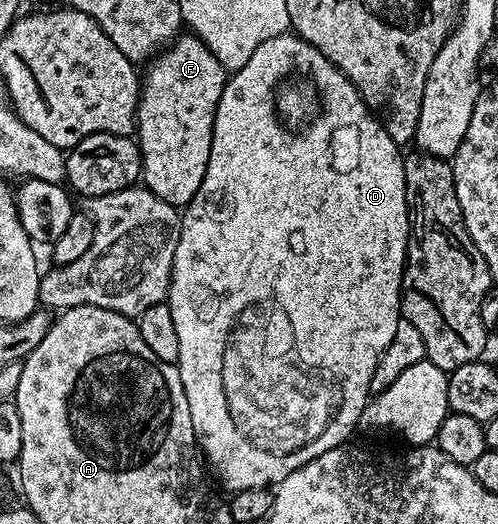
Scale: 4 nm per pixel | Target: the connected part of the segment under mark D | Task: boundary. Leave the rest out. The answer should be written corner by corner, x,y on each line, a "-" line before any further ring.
282,32
270,38
269,41
263,43
251,57
244,59
244,61
242,61
238,66
241,67
239,67
238,70
234,72
234,74
232,71
232,73
226,77
225,87
219,96
219,104
217,105
215,120
213,121
213,143
211,144
211,152
209,153
209,163
205,169
205,179
202,180
201,187
199,188
197,195
193,197
191,201
189,201
188,206
184,207
183,217
179,222
179,233
181,232
181,235
178,233
175,238
176,246
174,248
173,269
170,272
170,282
167,297
169,319
173,325
175,367
177,366
177,374
179,377
181,377
181,390
183,393
185,393
185,406
187,409
189,409
189,422
191,425
193,425
193,434
195,437
197,437
197,442
199,445
201,445
201,450
203,453
205,453
205,458
207,461
209,461
210,468
213,469
215,473
217,473
218,480
221,481
227,489
229,489
229,492
240,492
246,490
247,488
259,488
260,486
266,488
272,487
274,484
281,483
283,479
285,479
291,472
295,472
299,468
303,468
307,465
307,463
309,463
309,461
303,458
303,456
293,456
293,458
273,458
273,456
267,456
267,392
221,392
221,386
219,386
219,376
217,376
215,372
227,372
227,370
215,370
215,368
217,368
217,356
219,356
219,360
225,360
225,366
229,366
229,360
231,360
231,358
229,358
231,350
225,350
225,358
223,358
223,354
219,354
219,346
221,346
223,330
227,328
227,324
229,324
231,320
235,322
235,318
231,316
231,314
233,314
233,310
235,310
239,316
243,316
243,318
245,318
245,376
261,376
261,360
259,360
259,354
261,354
261,352
259,352
259,346
255,344
255,340
257,340
257,338
255,338
255,330
259,330
259,326
261,326
261,324
253,324
253,322
261,322
261,310
247,310
247,308
251,308
249,300
257,300
257,298
269,296
271,292
273,292
273,294
277,296
277,300
279,300
279,302
285,306
287,314
291,314
291,316
293,316
293,322
295,322
297,330
299,330
301,334
307,334
307,336
311,338
311,348
307,348
307,350
315,352
315,356
321,360
321,364
323,364
323,366
325,366
329,372
333,372
333,374
337,376
339,394
341,394
341,396
345,396
345,406
325,406
325,408
319,408
319,410
315,408
315,412
313,412
313,418
315,418
315,420
311,420
311,422
307,424
307,438
311,438
313,434
315,434
315,438
317,438
317,442
313,444
313,452
311,452
311,460
315,460
319,456
323,456
325,453
327,453
328,450
333,450
337,446
342,445
342,443
346,441
344,438
352,432
353,425
355,425
357,421
359,423
362,421
363,411
367,405
367,399
371,394
369,389
369,381
375,372
375,364
379,360
381,353
383,353
383,351
385,351
387,348
387,344
391,344
391,340
397,335
397,324
399,321
399,311
401,308
401,276
407,261
409,224
411,221
411,210
407,205
407,195
405,193
405,168
403,165
403,158
402,155
397,155
397,150
399,150
398,143
394,142
393,138
387,133
384,126
381,125
377,115
374,114
373,111
365,105
365,101
361,99
359,92
354,88
354,86
352,86
352,84
350,84
347,79
344,79
341,82
341,98
337,98
337,100
333,100
333,102
331,102
331,106
329,106
329,112
327,112
327,114
317,114
317,112
315,112
315,108
323,108
323,104
315,104
315,102
317,102
317,98
321,96
321,92
323,92
323,90
327,90
327,88
323,88
323,86
327,86
327,74
329,74
329,69
333,65
329,63
328,60
326,60
324,56
321,55
320,52
311,45
311,43
305,42
302,40
302,38
297,37
296,33

